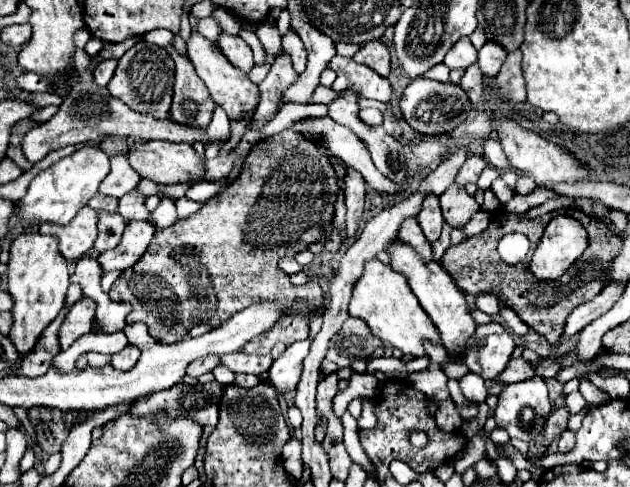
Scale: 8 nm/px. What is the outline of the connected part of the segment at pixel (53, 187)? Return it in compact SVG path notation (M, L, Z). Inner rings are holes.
M83 145L69 157L63 157L55 165L43 169L29 185L25 197L21 199L21 213L19 219L23 225L39 225L43 221L53 221L57 225L69 223L79 209L87 205L87 201L97 195L99 183L109 173L109 161L107 153L99 147Z

